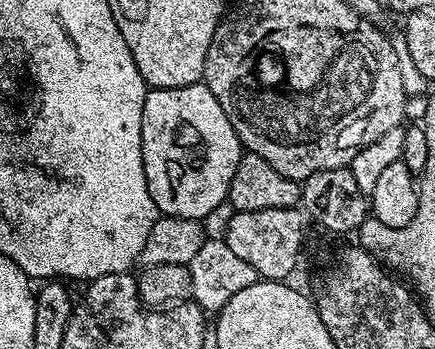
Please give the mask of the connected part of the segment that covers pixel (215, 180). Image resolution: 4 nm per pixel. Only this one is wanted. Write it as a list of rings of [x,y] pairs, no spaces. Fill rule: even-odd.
[[[200,81],[190,83],[184,87],[161,87],[148,90],[147,100],[143,106],[141,141],[143,142],[143,172],[145,173],[145,181],[147,182],[147,192],[149,193],[149,197],[153,197],[155,210],[160,216],[166,217],[172,215],[178,219],[198,219],[203,221],[206,220],[206,215],[213,214],[222,203],[226,204],[228,202],[227,194],[231,188],[231,182],[237,173],[237,167],[244,157],[245,148],[239,142],[239,138],[229,121],[229,117],[225,117],[225,109],[221,109],[221,105],[217,105],[217,97],[213,97],[213,93],[208,89],[206,83]]]

